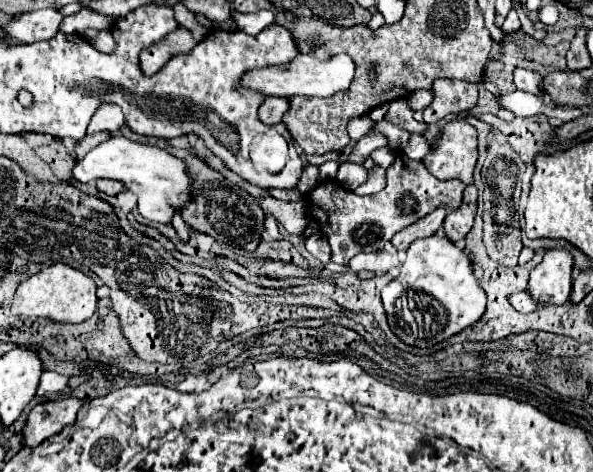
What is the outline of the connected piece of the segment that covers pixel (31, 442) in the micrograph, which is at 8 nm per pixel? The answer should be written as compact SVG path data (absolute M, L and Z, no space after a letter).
M63 397L59 401L35 405L29 411L27 423L23 427L23 445L37 447L41 441L57 435L65 425L71 425L77 417L79 405L83 405L83 401L75 397Z

